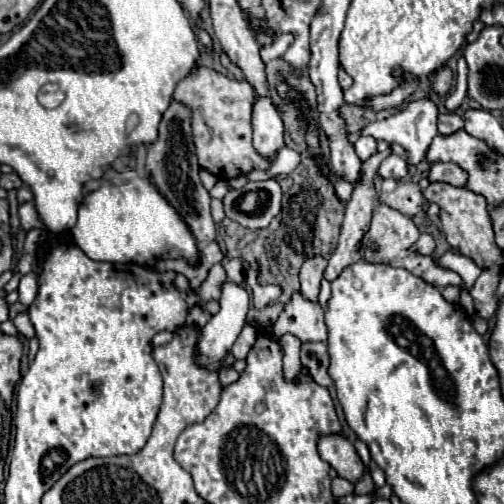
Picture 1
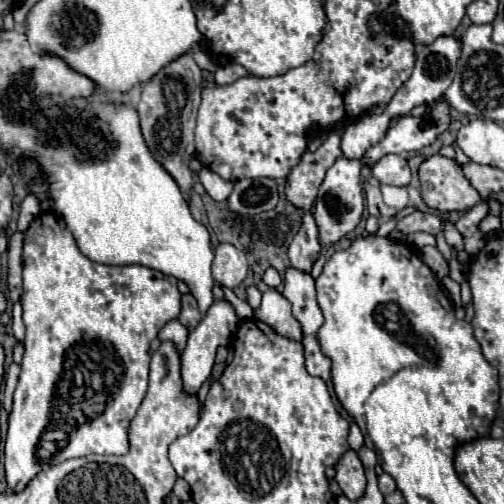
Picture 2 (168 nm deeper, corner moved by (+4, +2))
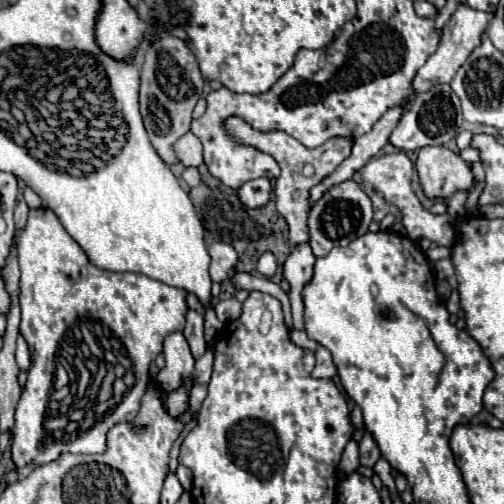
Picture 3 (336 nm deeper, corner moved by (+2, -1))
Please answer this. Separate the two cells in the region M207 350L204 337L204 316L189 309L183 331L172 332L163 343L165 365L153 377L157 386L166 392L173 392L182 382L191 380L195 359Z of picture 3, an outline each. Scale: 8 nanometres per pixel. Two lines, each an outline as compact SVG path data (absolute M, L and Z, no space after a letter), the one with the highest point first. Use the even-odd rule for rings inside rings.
M189 309L185 318L185 327L182 331L192 356L200 358L207 350L207 342L204 337L204 316L195 310Z
M182 331L172 332L163 343L165 365L153 377L157 386L166 392L173 392L182 382L191 380L195 358Z

